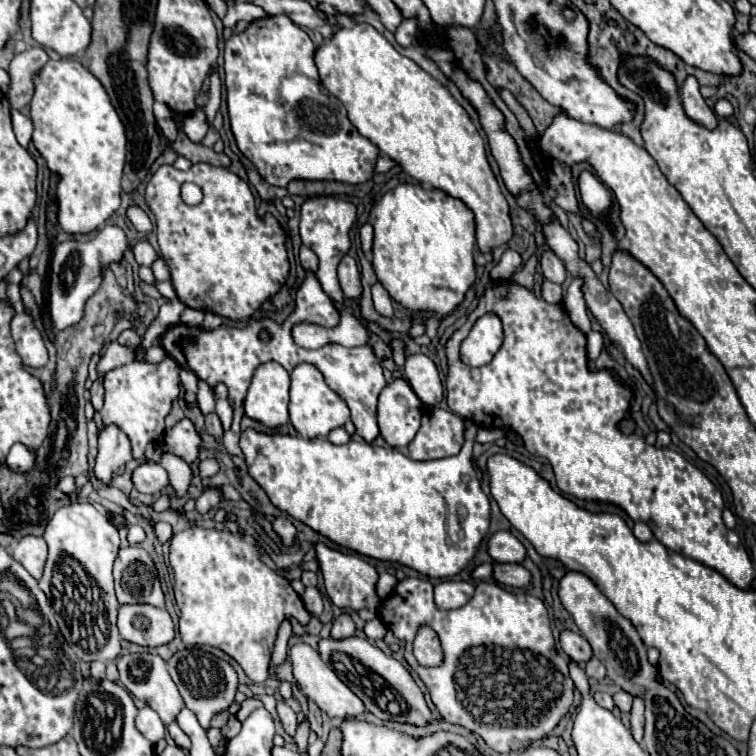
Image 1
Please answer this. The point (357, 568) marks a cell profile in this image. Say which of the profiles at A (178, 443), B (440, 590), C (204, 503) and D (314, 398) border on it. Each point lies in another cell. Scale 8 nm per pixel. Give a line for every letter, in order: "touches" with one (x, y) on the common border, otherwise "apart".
A: apart
B: apart
C: apart
D: apart

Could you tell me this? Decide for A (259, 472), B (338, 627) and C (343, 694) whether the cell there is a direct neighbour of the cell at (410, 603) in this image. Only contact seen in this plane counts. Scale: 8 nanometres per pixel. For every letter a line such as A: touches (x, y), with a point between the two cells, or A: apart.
A: touches (424, 577)
B: apart
C: apart

